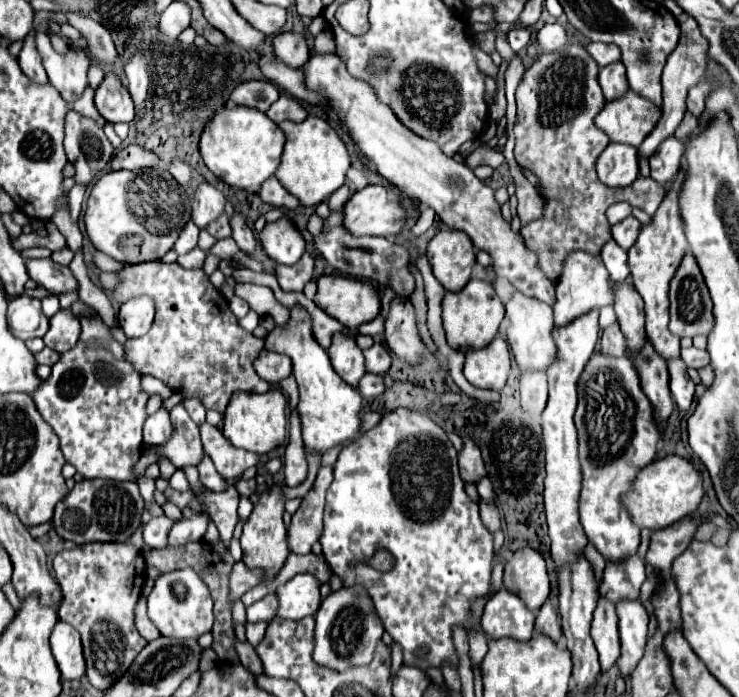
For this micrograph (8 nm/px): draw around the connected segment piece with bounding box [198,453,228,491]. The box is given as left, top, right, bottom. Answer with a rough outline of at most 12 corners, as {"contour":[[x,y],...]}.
{"contour":[[210,455],[198,463],[200,483],[212,491],[224,491],[226,481],[216,471]]}

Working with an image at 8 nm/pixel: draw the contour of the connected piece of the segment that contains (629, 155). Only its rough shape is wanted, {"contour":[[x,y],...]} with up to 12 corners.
{"contour":[[610,143],[598,157],[602,183],[626,187],[638,177],[638,149]]}

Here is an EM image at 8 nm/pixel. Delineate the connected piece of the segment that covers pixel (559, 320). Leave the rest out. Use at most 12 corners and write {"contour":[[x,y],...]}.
{"contour":[[572,253],[556,285],[556,327],[612,305],[600,257]]}

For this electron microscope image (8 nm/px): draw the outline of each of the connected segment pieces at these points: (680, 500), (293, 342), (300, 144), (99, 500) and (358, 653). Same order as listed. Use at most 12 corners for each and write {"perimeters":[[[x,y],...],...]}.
{"perimeters":[[[668,455],[636,475],[622,505],[634,525],[664,529],[704,497],[690,461]],[[304,309],[266,349],[292,359],[304,447],[362,433],[362,397],[314,341]],[[284,121],[276,177],[304,207],[346,179],[350,155],[328,121]],[[84,479],[56,505],[56,533],[124,543],[142,525],[134,481]],[[342,587],[316,613],[314,661],[368,665],[384,635],[372,601]]]}

